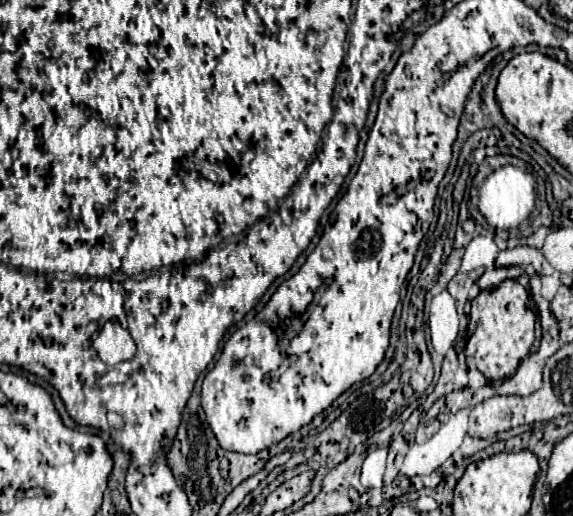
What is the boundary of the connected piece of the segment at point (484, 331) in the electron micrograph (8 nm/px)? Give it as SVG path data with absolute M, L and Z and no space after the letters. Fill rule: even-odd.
M504 280L496 288L482 290L480 296L472 300L468 342L464 350L468 368L480 370L490 382L510 378L530 354L534 344L534 324L536 316L528 306L528 290L518 280Z

